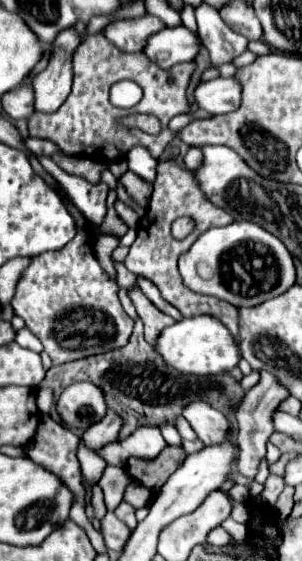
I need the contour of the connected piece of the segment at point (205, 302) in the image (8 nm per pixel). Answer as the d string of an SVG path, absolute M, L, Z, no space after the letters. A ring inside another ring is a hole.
M173 159L167 161L159 161L157 165L157 179L153 183L153 193L151 193L151 201L149 201L149 209L145 213L145 217L141 217L139 227L137 227L137 239L131 245L131 251L125 259L125 267L135 273L137 277L145 277L149 281L155 283L155 287L161 291L161 295L173 305L177 307L183 317L193 317L193 315L215 315L235 337L237 337L237 329L239 329L239 309L233 307L227 301L221 301L217 297L209 297L209 295L199 295L193 293L191 289L187 289L183 285L183 279L177 271L177 259L183 251L187 251L187 247L191 247L191 243L205 233L211 227L222 227L233 223L234 219L231 215L215 207L211 201L207 201L205 193L199 189L193 171L177 165ZM177 217L191 217L195 219L195 229L191 235L187 235L183 241L177 241L171 237L171 223Z

